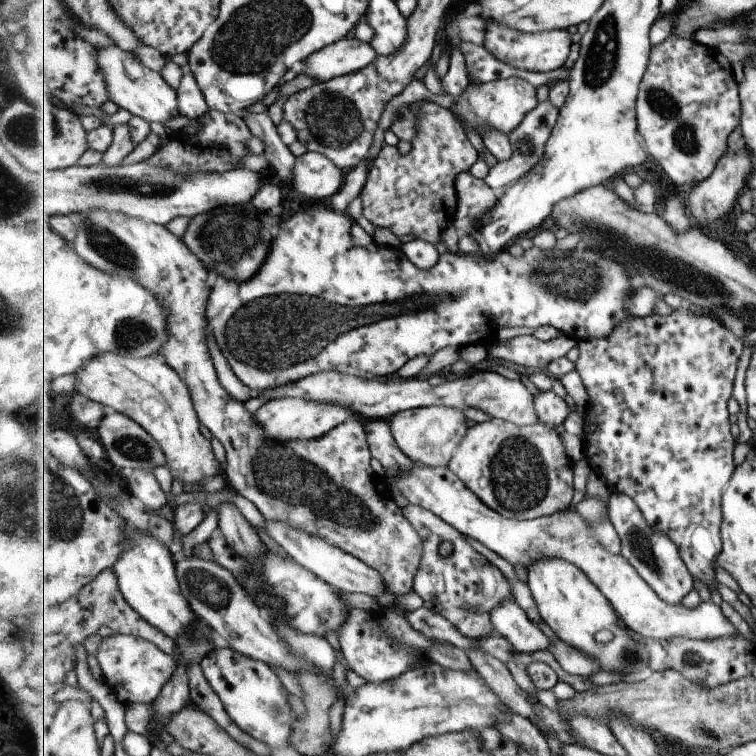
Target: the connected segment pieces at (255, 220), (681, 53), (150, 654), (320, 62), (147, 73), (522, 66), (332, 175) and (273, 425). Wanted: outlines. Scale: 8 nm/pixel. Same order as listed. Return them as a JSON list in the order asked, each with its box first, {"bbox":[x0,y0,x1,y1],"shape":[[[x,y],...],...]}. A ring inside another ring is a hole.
[{"bbox":[182,203,283,282],"shape":[[[253,203],[217,208],[194,216],[182,239],[201,258],[205,268],[209,268],[213,278],[221,274],[247,282],[264,266],[276,236],[281,232],[283,219],[279,215],[279,211],[261,212]]]},{"bbox":[637,34,742,187],"shape":[[[672,34],[663,44],[653,45],[649,68],[637,97],[637,118],[648,154],[657,160],[672,182],[692,187],[704,183],[725,158],[733,131],[742,126],[740,87],[732,64],[717,48]]]},{"bbox":[96,632,177,706],"shape":[[[117,632],[112,637],[102,640],[96,657],[102,669],[104,681],[126,706],[137,703],[152,705],[160,698],[165,684],[177,672],[175,657],[163,652],[154,642]]]},{"bbox":[301,38,379,83],"shape":[[[355,38],[341,39],[301,62],[305,66],[302,74],[321,83],[359,72],[369,64],[375,64],[377,58],[379,52],[371,46],[371,43]]]},{"bbox":[97,46,179,124],"shape":[[[119,46],[97,48],[97,62],[101,65],[108,84],[109,96],[112,101],[130,112],[135,117],[141,117],[150,123],[165,124],[169,118],[179,114],[179,93],[171,88],[160,72],[151,70],[132,52],[127,52]]]},{"bbox":[485,22,573,72],"shape":[[[489,22],[485,29],[487,30],[485,48],[500,62],[522,71],[555,72],[555,70],[565,67],[573,48],[573,40],[571,40],[571,34],[567,30],[526,33],[499,24],[499,22]]]},{"bbox":[292,150,345,203],"shape":[[[308,150],[303,156],[297,157],[292,186],[299,193],[311,198],[311,203],[327,200],[341,190],[345,174],[328,156]]]},{"bbox":[257,397,357,440],"shape":[[[299,397],[271,399],[257,410],[258,421],[265,428],[265,434],[273,440],[313,440],[325,436],[339,424],[357,418],[353,410],[341,404],[315,402]]]}]

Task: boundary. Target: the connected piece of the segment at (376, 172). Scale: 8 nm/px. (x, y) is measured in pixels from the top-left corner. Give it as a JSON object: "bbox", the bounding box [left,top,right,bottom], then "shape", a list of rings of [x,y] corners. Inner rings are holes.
{"bbox":[360,101,479,246],"shape":[[[423,101],[417,115],[417,138],[411,141],[413,150],[405,156],[396,146],[385,146],[372,168],[371,178],[360,194],[363,204],[363,215],[373,226],[387,228],[399,238],[412,234],[415,238],[430,242],[436,246],[441,242],[441,233],[445,225],[452,224],[457,216],[459,206],[456,182],[461,172],[470,172],[479,160],[479,154],[469,142],[461,120],[451,110],[431,101]]]}

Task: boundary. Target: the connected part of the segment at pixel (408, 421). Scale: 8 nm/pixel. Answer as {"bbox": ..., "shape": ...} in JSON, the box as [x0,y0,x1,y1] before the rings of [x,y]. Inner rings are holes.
{"bbox":[388,406,469,468],"shape":[[[433,406],[401,412],[388,421],[397,444],[407,456],[422,465],[445,468],[452,462],[457,447],[469,432],[467,419],[467,414],[461,409]]]}

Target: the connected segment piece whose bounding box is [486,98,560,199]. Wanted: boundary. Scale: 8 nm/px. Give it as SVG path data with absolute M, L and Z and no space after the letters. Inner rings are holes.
M548 98L545 102L541 102L524 118L524 122L515 130L511 131L509 138L513 149L513 156L506 162L498 162L490 168L489 176L487 176L487 184L495 191L498 198L503 198L505 189L518 180L521 180L526 174L529 174L535 166L543 162L545 158L545 147L549 138L551 138L552 130L557 124L560 110L551 104Z

